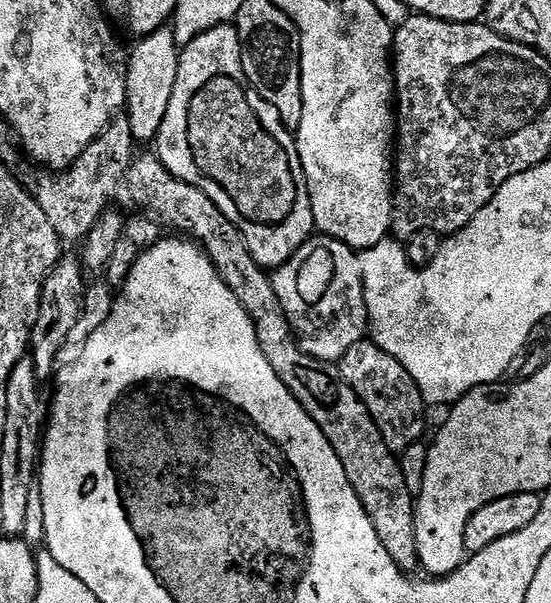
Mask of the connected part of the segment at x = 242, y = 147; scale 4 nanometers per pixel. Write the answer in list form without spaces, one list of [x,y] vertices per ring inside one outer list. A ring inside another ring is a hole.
[[[234,25],[214,26],[182,47],[177,84],[173,84],[173,97],[169,99],[169,108],[165,111],[165,120],[161,120],[161,132],[155,141],[156,147],[159,146],[157,157],[174,178],[205,192],[213,204],[220,206],[223,203],[223,189],[231,193],[237,203],[237,214],[231,214],[231,210],[224,210],[223,214],[229,221],[239,217],[235,227],[242,232],[256,264],[268,272],[286,265],[316,233],[307,182],[295,178],[293,156],[285,148],[291,133],[276,118],[274,108],[261,100],[259,93],[243,78],[243,53]],[[213,76],[236,78],[239,86],[239,90],[235,90],[231,82],[215,82],[207,94],[239,94],[239,104],[219,106],[219,114],[215,114],[215,102],[235,102],[235,98],[199,98],[199,102],[211,102],[211,110],[199,106],[195,118],[191,118],[191,142],[195,142],[195,154],[199,154],[203,170],[218,181],[220,188],[217,190],[211,182],[203,182],[203,178],[195,174],[195,162],[191,162],[191,150],[187,150],[188,102],[192,94]],[[281,228],[283,238],[279,238],[279,234],[267,234]]]

